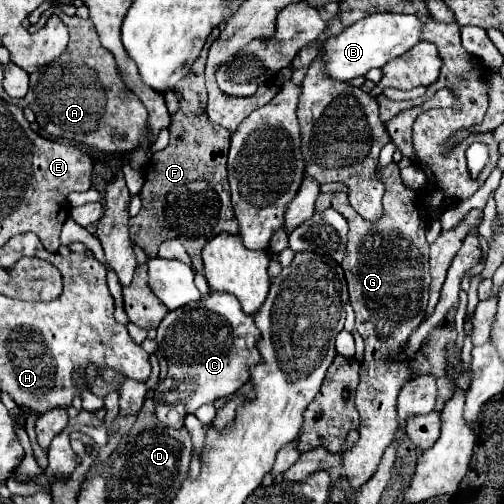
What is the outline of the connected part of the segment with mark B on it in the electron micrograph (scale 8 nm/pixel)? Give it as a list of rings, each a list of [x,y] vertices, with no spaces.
[[[376,13],[358,23],[346,27],[338,37],[328,39],[322,45],[326,53],[326,73],[338,81],[350,81],[366,75],[374,67],[384,67],[392,59],[406,55],[414,45],[422,41],[420,17],[404,13]]]

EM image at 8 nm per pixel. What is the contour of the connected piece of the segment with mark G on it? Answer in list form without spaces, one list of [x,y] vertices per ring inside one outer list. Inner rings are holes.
[[[390,163],[386,169],[382,169],[382,183],[386,185],[384,195],[384,217],[378,223],[364,221],[350,205],[346,193],[336,193],[332,199],[332,207],[342,213],[350,225],[348,231],[348,253],[344,261],[340,263],[348,281],[348,293],[350,293],[350,305],[356,311],[356,329],[364,337],[366,353],[360,369],[360,383],[356,389],[356,409],[360,413],[360,439],[358,443],[344,451],[342,465],[344,473],[350,477],[352,487],[362,487],[372,473],[376,473],[380,465],[380,457],[384,455],[384,449],[396,439],[396,429],[400,427],[400,421],[396,417],[396,401],[400,395],[400,389],[412,379],[410,361],[398,361],[394,355],[404,351],[404,345],[412,331],[418,329],[418,325],[424,319],[426,303],[428,303],[428,287],[430,287],[430,273],[428,273],[428,243],[424,239],[426,231],[426,213],[418,205],[418,193],[406,187],[400,179],[400,169],[396,163]]]

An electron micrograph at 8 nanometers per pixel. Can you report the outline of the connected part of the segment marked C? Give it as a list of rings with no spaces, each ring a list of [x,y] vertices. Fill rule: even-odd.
[[[210,293],[210,297],[200,303],[190,303],[186,307],[166,313],[162,323],[158,325],[158,335],[156,335],[158,349],[168,365],[166,379],[160,381],[154,395],[156,419],[162,421],[166,427],[180,429],[184,427],[184,417],[188,413],[194,413],[198,407],[212,403],[220,397],[234,395],[250,379],[250,367],[262,361],[262,355],[258,351],[258,341],[260,341],[260,331],[252,315],[246,315],[240,303],[236,301],[236,297],[228,293]]]

